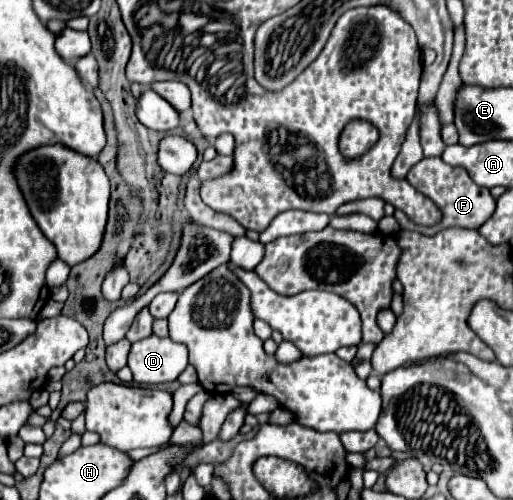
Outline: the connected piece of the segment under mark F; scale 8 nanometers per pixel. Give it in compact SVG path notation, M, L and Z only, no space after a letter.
M436 156L436 158L424 158L420 164L416 164L412 168L412 172L408 172L406 180L416 190L420 190L424 196L428 196L442 210L442 218L434 226L420 226L420 224L414 224L402 210L396 210L394 218L398 220L398 224L400 224L402 230L416 230L420 234L434 236L436 232L440 232L444 228L450 228L450 226L480 228L492 216L492 212L496 208L496 200L490 196L490 192L486 188L476 188L472 184L472 178L468 176L468 172L464 168L454 168L454 166L444 164L444 160L440 156Z

